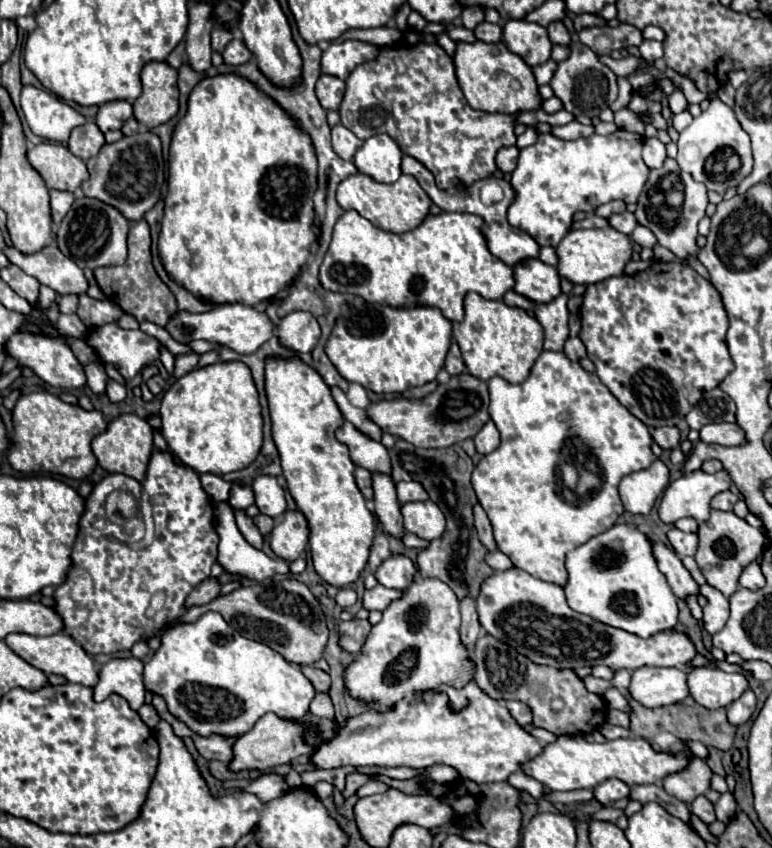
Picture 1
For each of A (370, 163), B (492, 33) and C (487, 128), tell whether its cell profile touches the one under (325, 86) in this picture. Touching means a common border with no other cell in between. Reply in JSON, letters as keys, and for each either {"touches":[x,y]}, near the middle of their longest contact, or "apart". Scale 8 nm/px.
{"A":"apart","B":"apart","C":{"touches":[343,95]}}

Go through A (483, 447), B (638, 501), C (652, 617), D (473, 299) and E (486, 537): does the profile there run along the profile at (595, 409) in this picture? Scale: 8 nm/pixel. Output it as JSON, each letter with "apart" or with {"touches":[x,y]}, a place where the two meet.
{"A":{"touches":[499,437]},"B":{"touches":[626,475]},"C":{"touches":[580,545]},"D":{"touches":[519,382]},"E":{"touches":[489,523]}}

